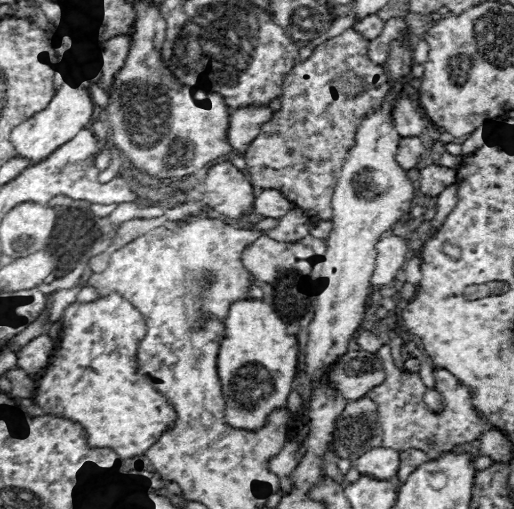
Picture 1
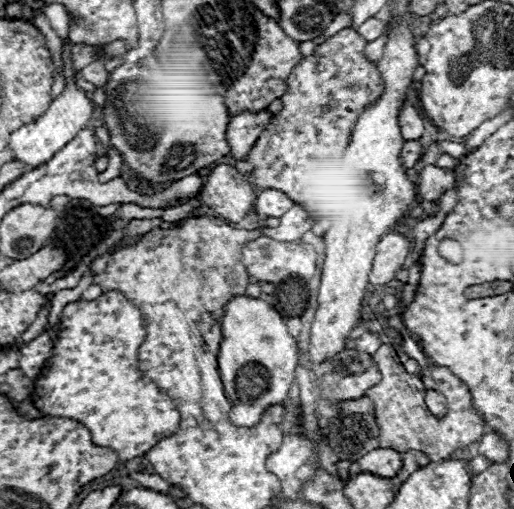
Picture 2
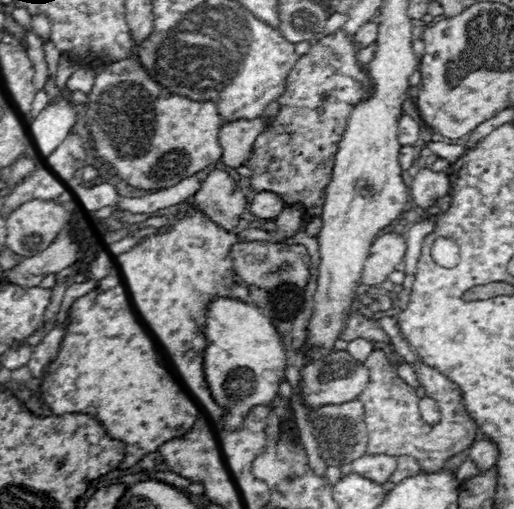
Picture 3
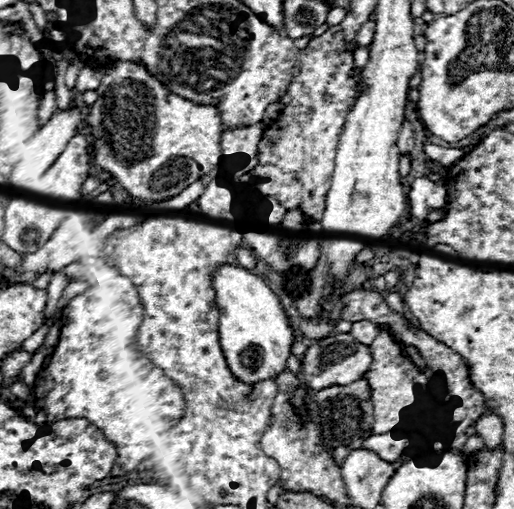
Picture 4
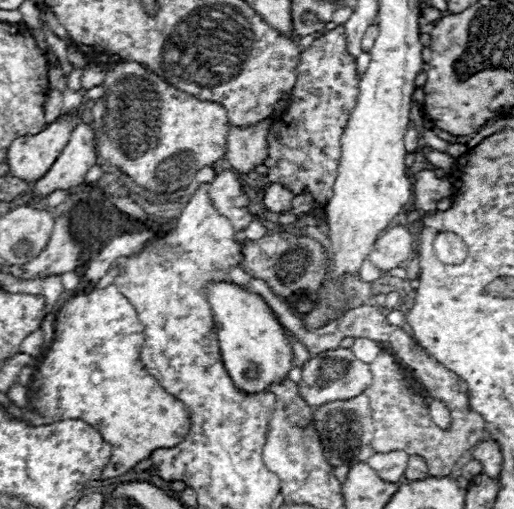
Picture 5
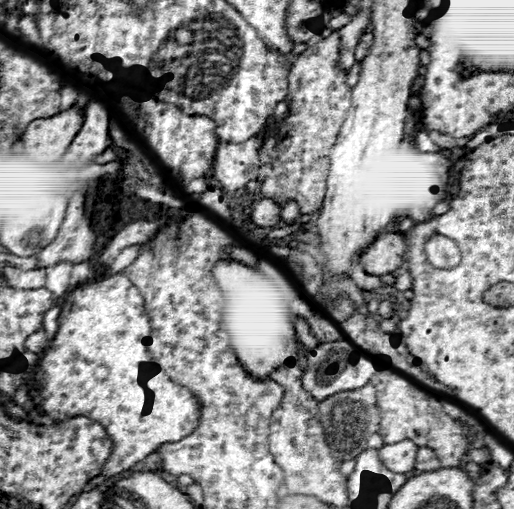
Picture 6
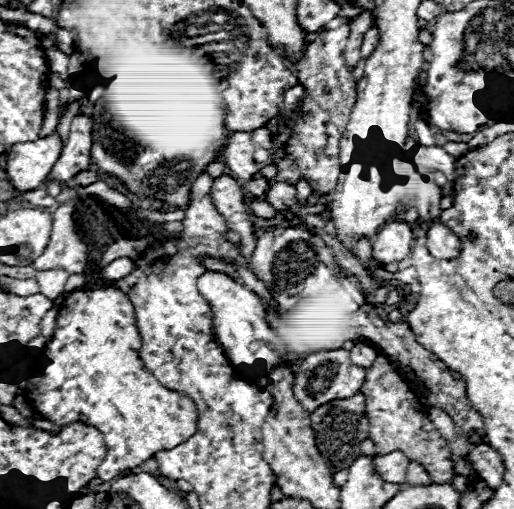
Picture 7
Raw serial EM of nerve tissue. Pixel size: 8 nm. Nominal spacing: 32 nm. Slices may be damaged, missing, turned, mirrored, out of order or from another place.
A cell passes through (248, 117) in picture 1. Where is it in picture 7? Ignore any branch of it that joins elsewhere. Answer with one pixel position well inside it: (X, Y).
(247, 152)

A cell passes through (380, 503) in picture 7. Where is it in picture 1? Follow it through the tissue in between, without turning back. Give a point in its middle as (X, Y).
(372, 499)

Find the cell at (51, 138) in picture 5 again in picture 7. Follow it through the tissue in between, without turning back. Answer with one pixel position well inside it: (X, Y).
(30, 164)

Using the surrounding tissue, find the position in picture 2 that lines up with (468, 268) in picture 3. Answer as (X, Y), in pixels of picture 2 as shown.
(473, 265)

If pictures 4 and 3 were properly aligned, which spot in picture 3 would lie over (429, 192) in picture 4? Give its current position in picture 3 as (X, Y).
(430, 185)

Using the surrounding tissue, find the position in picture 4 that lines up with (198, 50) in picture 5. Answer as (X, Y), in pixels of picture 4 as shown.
(193, 53)

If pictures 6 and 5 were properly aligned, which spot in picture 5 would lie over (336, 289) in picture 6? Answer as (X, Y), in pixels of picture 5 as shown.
(345, 278)

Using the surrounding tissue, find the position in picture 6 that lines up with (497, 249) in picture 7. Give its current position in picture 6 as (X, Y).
(493, 254)

